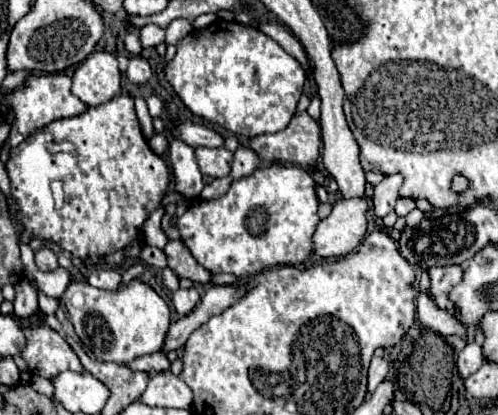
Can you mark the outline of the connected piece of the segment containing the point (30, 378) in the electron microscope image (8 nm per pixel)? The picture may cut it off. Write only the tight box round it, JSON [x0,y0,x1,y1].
[19,373,53,399]

